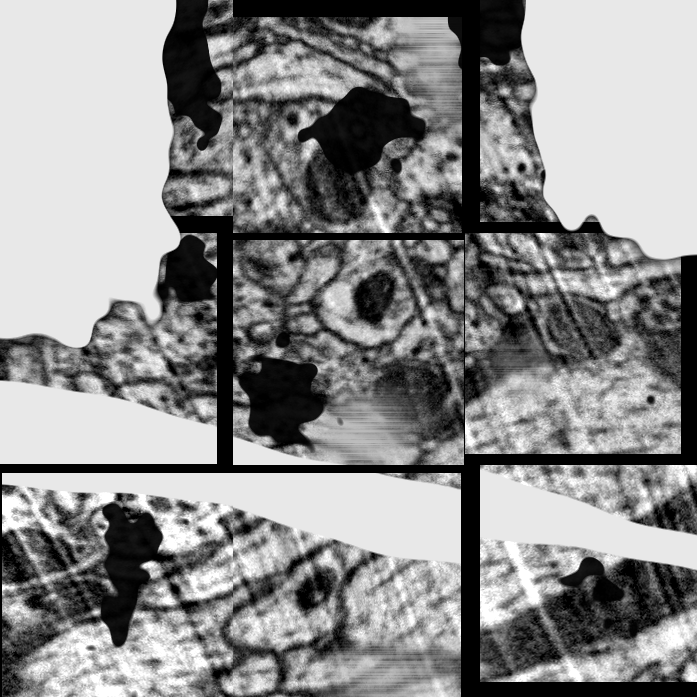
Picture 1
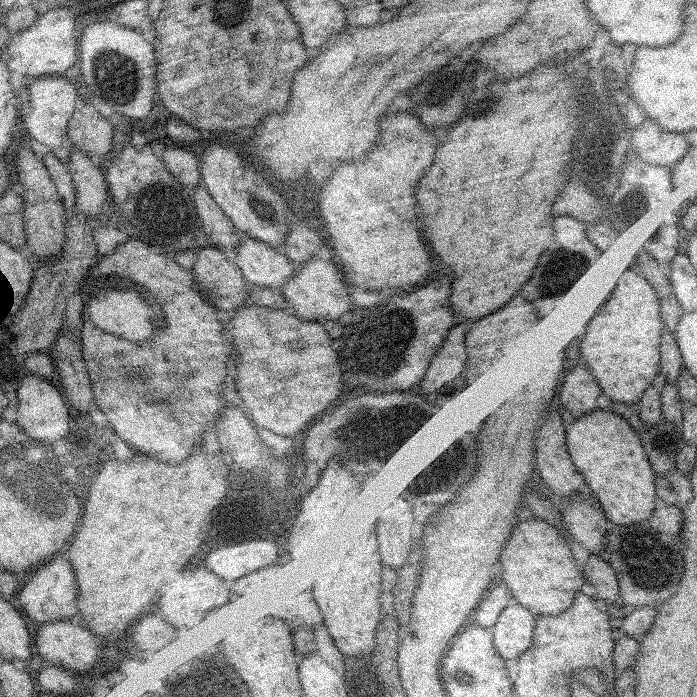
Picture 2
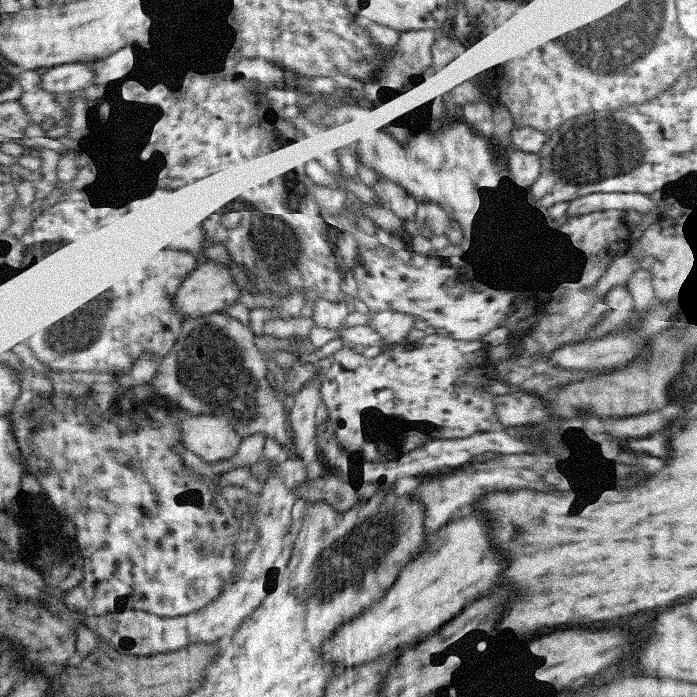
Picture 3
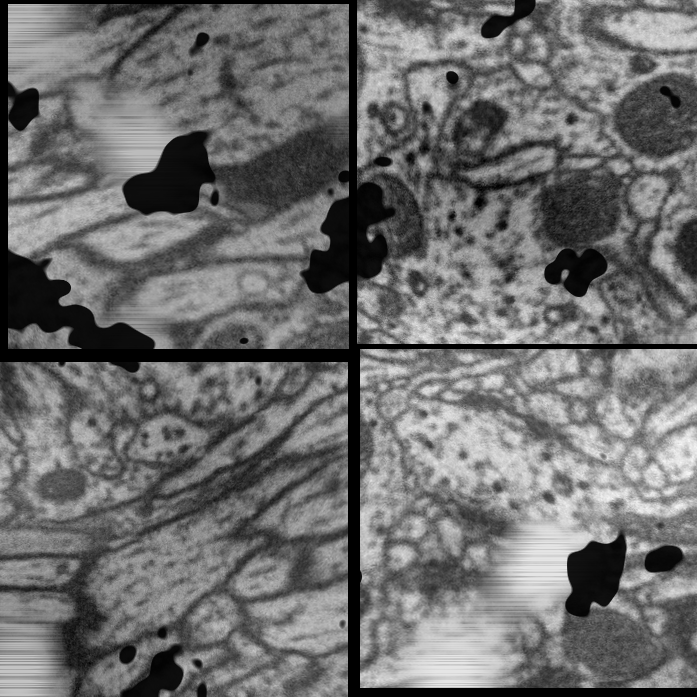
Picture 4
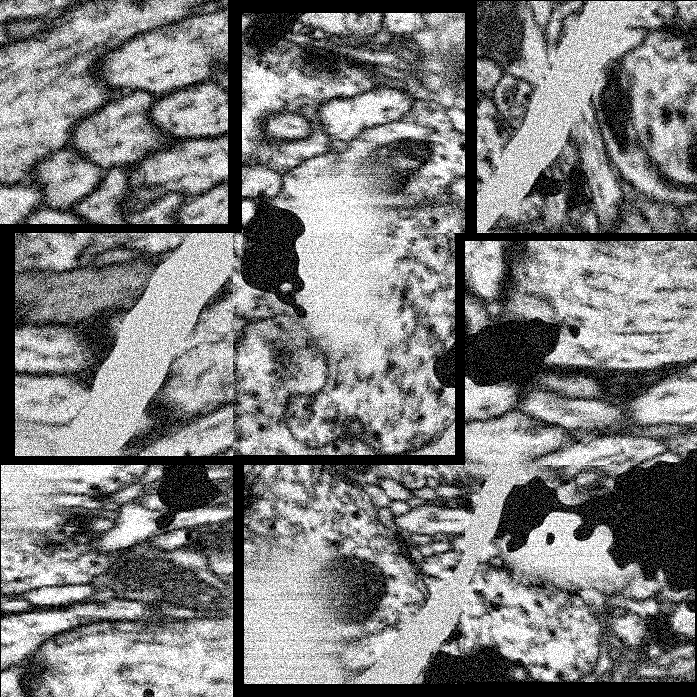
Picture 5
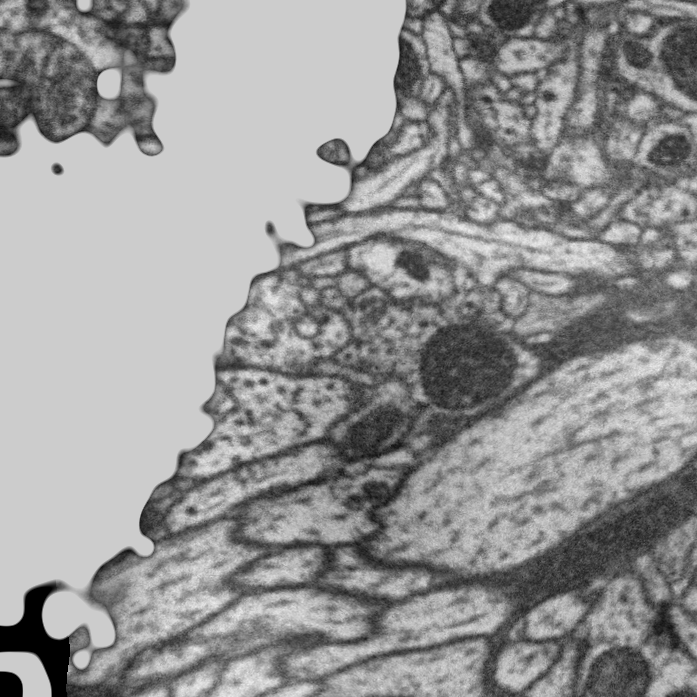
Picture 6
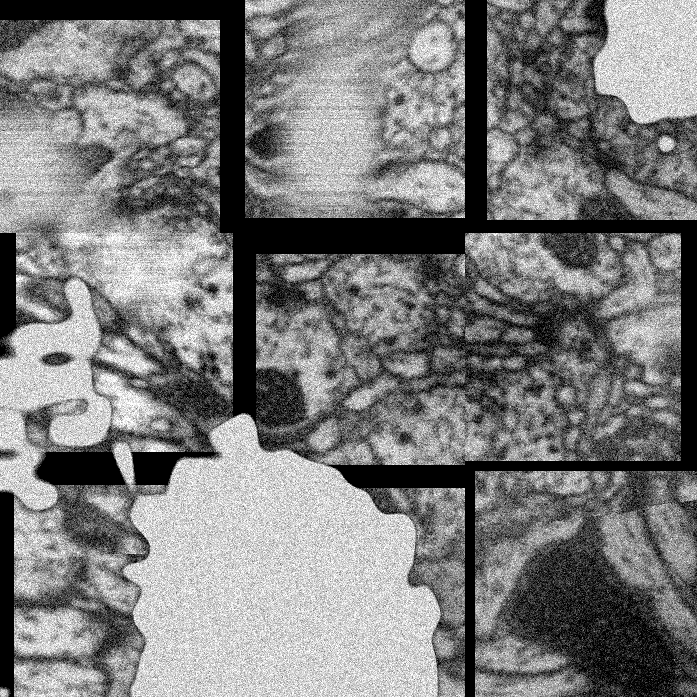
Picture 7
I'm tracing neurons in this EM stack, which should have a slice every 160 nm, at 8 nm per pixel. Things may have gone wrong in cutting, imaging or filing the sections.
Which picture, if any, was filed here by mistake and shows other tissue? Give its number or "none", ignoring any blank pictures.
2

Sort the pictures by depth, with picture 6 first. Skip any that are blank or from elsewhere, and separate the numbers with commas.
6, 1, 4, 5, 3, 7

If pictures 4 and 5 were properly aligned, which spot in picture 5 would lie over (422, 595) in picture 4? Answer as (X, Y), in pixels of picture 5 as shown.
(666, 64)

